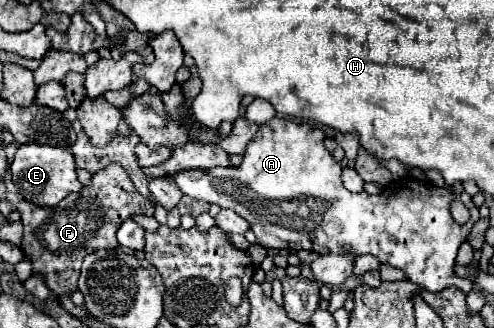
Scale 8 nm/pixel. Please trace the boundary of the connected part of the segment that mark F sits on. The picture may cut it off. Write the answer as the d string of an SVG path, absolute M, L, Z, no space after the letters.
M110 164L92 176L92 182L72 196L66 196L54 208L42 208L30 202L18 202L18 212L22 214L24 238L20 248L34 262L34 274L46 274L46 284L56 296L76 290L80 264L86 254L94 250L112 250L118 246L116 230L120 224L134 214L146 210L146 200L138 194L130 182L126 170L120 164Z

